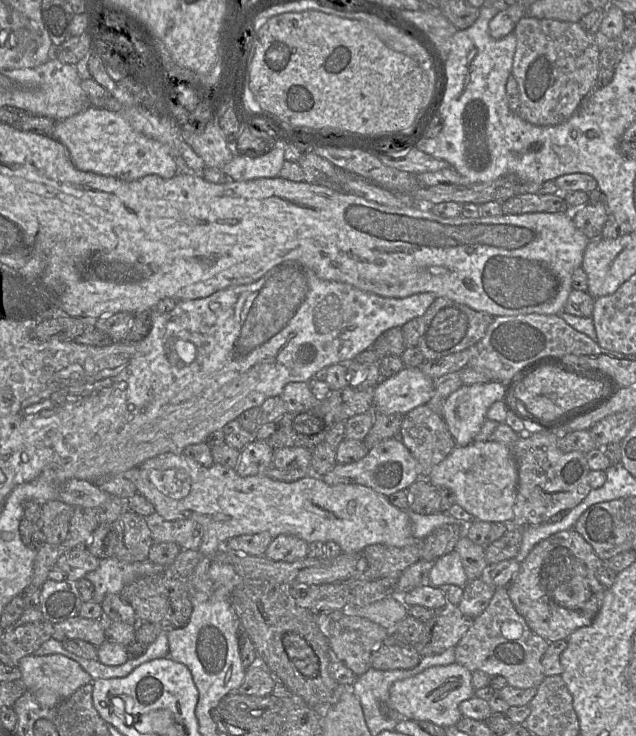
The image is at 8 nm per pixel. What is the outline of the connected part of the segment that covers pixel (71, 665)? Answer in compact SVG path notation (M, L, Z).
M51 654L43 656L28 655L18 664L21 679L37 702L45 708L52 708L70 697L80 687L92 683L92 677L76 661L61 655Z

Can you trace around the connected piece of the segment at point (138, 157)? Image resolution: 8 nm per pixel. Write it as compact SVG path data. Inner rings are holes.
M88 106L74 116L56 121L50 135L67 148L73 165L80 171L125 181L150 174L162 178L177 174L176 161L161 142L137 132L120 114L105 108Z

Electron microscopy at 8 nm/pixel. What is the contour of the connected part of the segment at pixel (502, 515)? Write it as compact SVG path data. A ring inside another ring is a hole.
M491 440L473 441L467 446L457 445L443 461L433 467L426 479L437 488L450 489L455 495L455 503L477 520L504 524L512 523L519 475L515 456L507 445Z

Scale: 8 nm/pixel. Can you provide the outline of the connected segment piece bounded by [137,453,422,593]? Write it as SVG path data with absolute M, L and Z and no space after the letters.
M174 453L161 454L161 455L158 455L158 456L155 456L153 458L150 458L148 460L146 460L138 468L139 468L139 472L140 472L139 479L138 479L138 485L137 485L138 493L143 495L154 506L157 519L162 519L162 520L165 520L165 521L176 521L176 520L183 520L183 519L192 519L192 520L196 521L197 523L199 523L203 528L203 537L202 537L201 544L200 544L200 546L198 548L198 551L201 553L202 558L199 561L199 563L197 564L197 566L195 567L194 572L192 573L192 575L190 577L190 588L192 588L194 590L197 590L197 591L206 592L206 593L211 592L212 584L211 584L211 581L209 579L208 572L209 572L209 568L211 566L211 563L213 561L213 556L215 555L216 552L218 552L219 550L223 549L224 545L226 544L226 542L229 539L237 537L237 536L240 536L240 535L257 534L257 533L261 533L261 532L267 532L273 538L275 538L276 536L278 536L280 534L289 534L289 535L299 537L299 538L303 539L304 541L306 541L307 543L322 542L322 543L325 544L326 542L333 541L333 542L335 542L335 543L337 543L339 545L339 547L341 548L341 551L343 553L347 553L347 554L360 554L367 546L374 545L374 544L382 544L382 545L394 546L394 547L405 547L405 546L415 544L417 541L422 541L422 540L416 540L414 538L413 534L412 534L412 523L411 523L411 520L410 520L410 517L408 515L407 510L402 510L402 509L399 509L399 508L395 507L394 505L392 505L389 502L387 496L384 496L383 494L380 494L380 493L374 491L373 489L371 489L371 488L369 488L367 486L360 485L360 484L329 485L323 480L322 477L314 475L312 473L308 473L304 477L302 477L302 478L300 478L300 479L298 479L296 481L293 481L293 482L284 482L284 481L274 480L274 479L269 478L265 474L242 477L242 476L238 475L238 473L236 472L235 469L226 467L226 466L221 465L221 464L214 463L211 467L204 467L204 466L200 465L199 463L197 463L196 461L192 460L191 458L188 458L183 453L182 454L174 454Z

